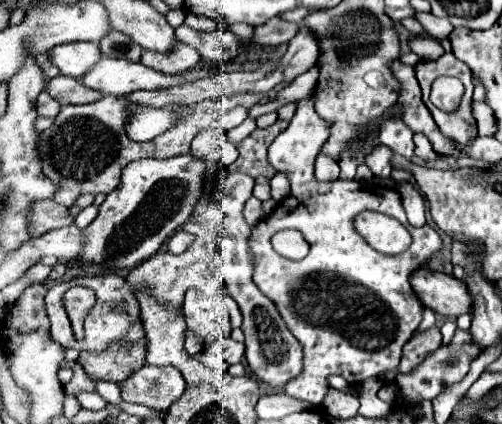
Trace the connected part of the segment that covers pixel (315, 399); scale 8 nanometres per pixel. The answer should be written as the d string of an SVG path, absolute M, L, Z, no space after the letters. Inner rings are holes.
M312 96L302 98L290 126L280 134L280 138L276 138L272 142L272 146L268 150L268 160L272 162L274 168L288 168L292 192L284 202L280 202L276 206L276 210L270 214L270 218L268 216L262 218L252 230L252 260L254 260L252 280L262 290L262 294L266 294L266 298L274 302L278 314L284 318L284 322L286 322L288 330L294 334L294 338L300 340L300 344L304 346L304 354L306 354L304 372L298 378L294 378L292 382L288 382L286 392L296 398L308 400L316 406L322 406L322 402L328 394L330 376L342 376L350 384L360 384L366 378L382 376L384 372L394 372L396 382L402 386L402 398L406 398L408 402L414 402L414 404L432 400L448 384L462 380L470 368L470 362L480 354L480 346L474 344L470 331L457 329L450 344L441 345L435 352L430 353L413 372L408 374L398 372L402 348L412 338L412 334L418 330L418 326L422 322L422 304L418 302L416 294L412 292L408 278L410 278L410 272L420 268L426 258L430 258L432 254L438 254L442 250L442 240L436 234L436 230L430 226L414 228L408 224L404 208L402 208L402 198L394 188L374 184L374 190L372 190L370 184L358 184L356 190L348 190L348 182L344 182L344 180L336 180L336 182L316 180L314 164L316 156L320 152L320 146L324 146L326 140L328 140L328 122L324 122L324 118L320 118L316 114L316 110L312 110ZM362 210L376 210L376 212L382 212L382 214L388 214L388 216L394 216L396 220L400 220L412 236L410 248L404 250L402 254L394 254L394 256L384 256L382 252L376 252L374 248L370 248L366 244L366 240L362 236L358 236L352 228L352 218ZM284 228L294 228L294 230L302 232L304 240L310 244L310 252L306 258L292 262L292 260L278 256L272 250L270 236Z

